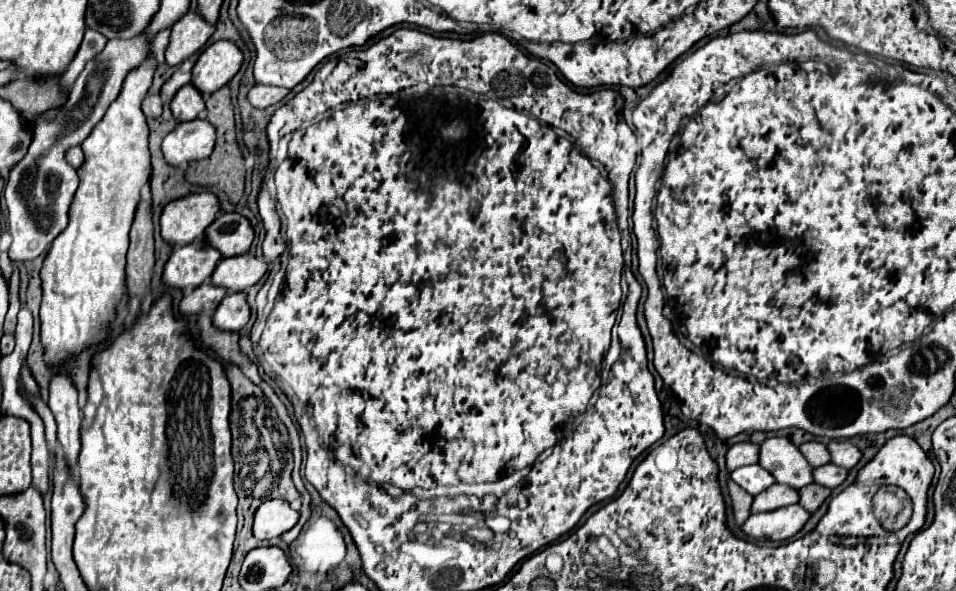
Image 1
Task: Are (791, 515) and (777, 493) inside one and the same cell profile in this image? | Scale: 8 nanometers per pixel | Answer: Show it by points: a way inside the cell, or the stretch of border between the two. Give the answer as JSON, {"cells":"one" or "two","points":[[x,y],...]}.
{"cells":"two","points":[[751,514],[771,512],[777,510],[778,508],[783,508],[798,503]]}

